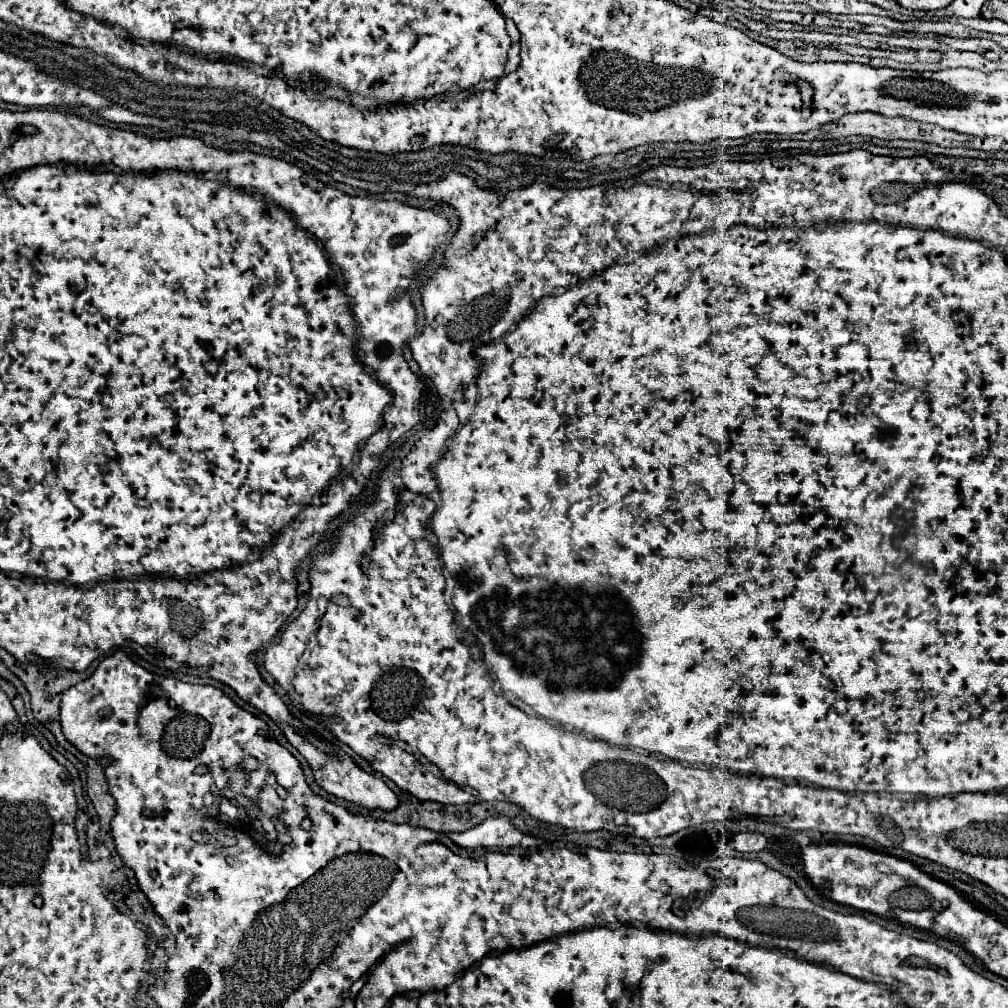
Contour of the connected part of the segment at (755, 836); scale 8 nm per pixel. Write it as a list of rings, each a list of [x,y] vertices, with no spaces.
[[[738,833],[734,837],[734,849],[742,853],[762,851],[766,847],[766,837],[762,833]]]

